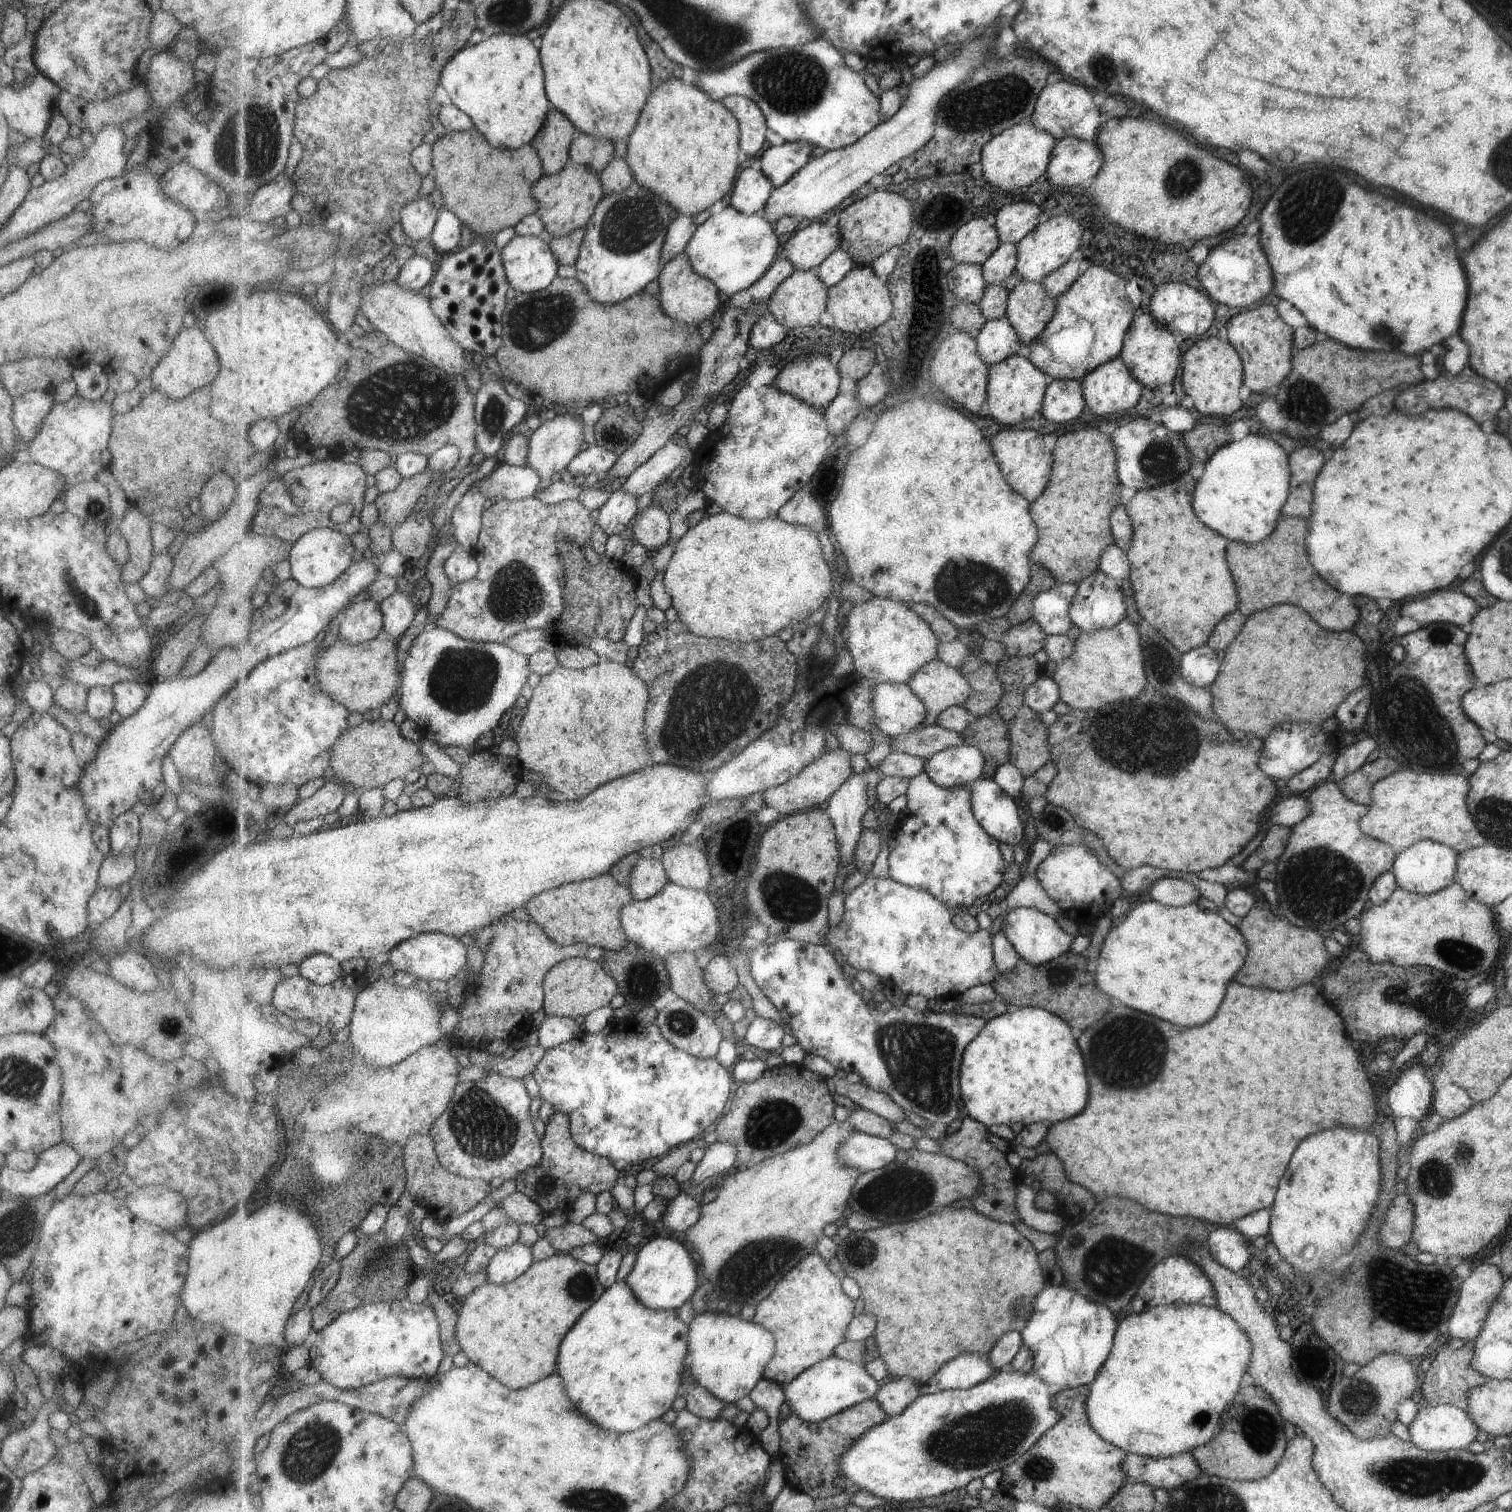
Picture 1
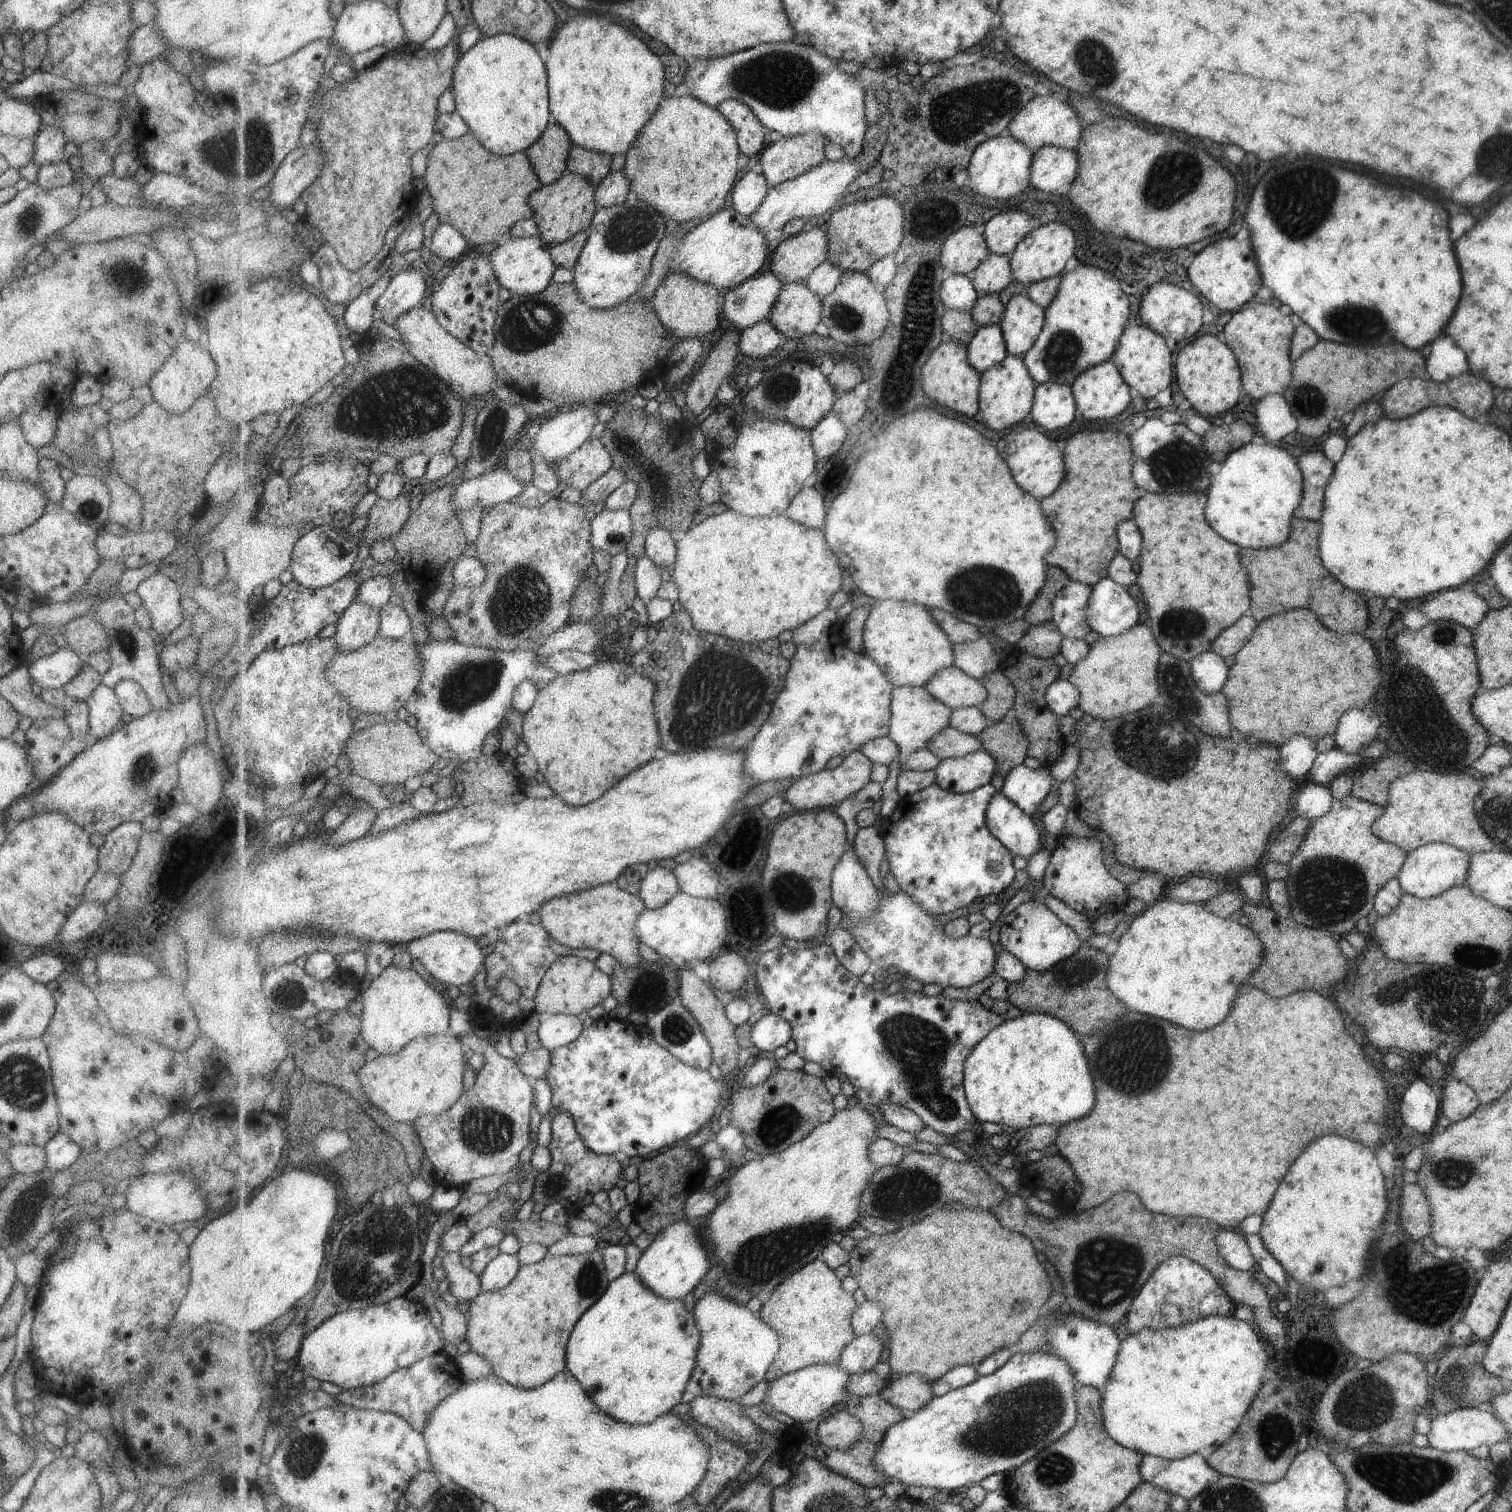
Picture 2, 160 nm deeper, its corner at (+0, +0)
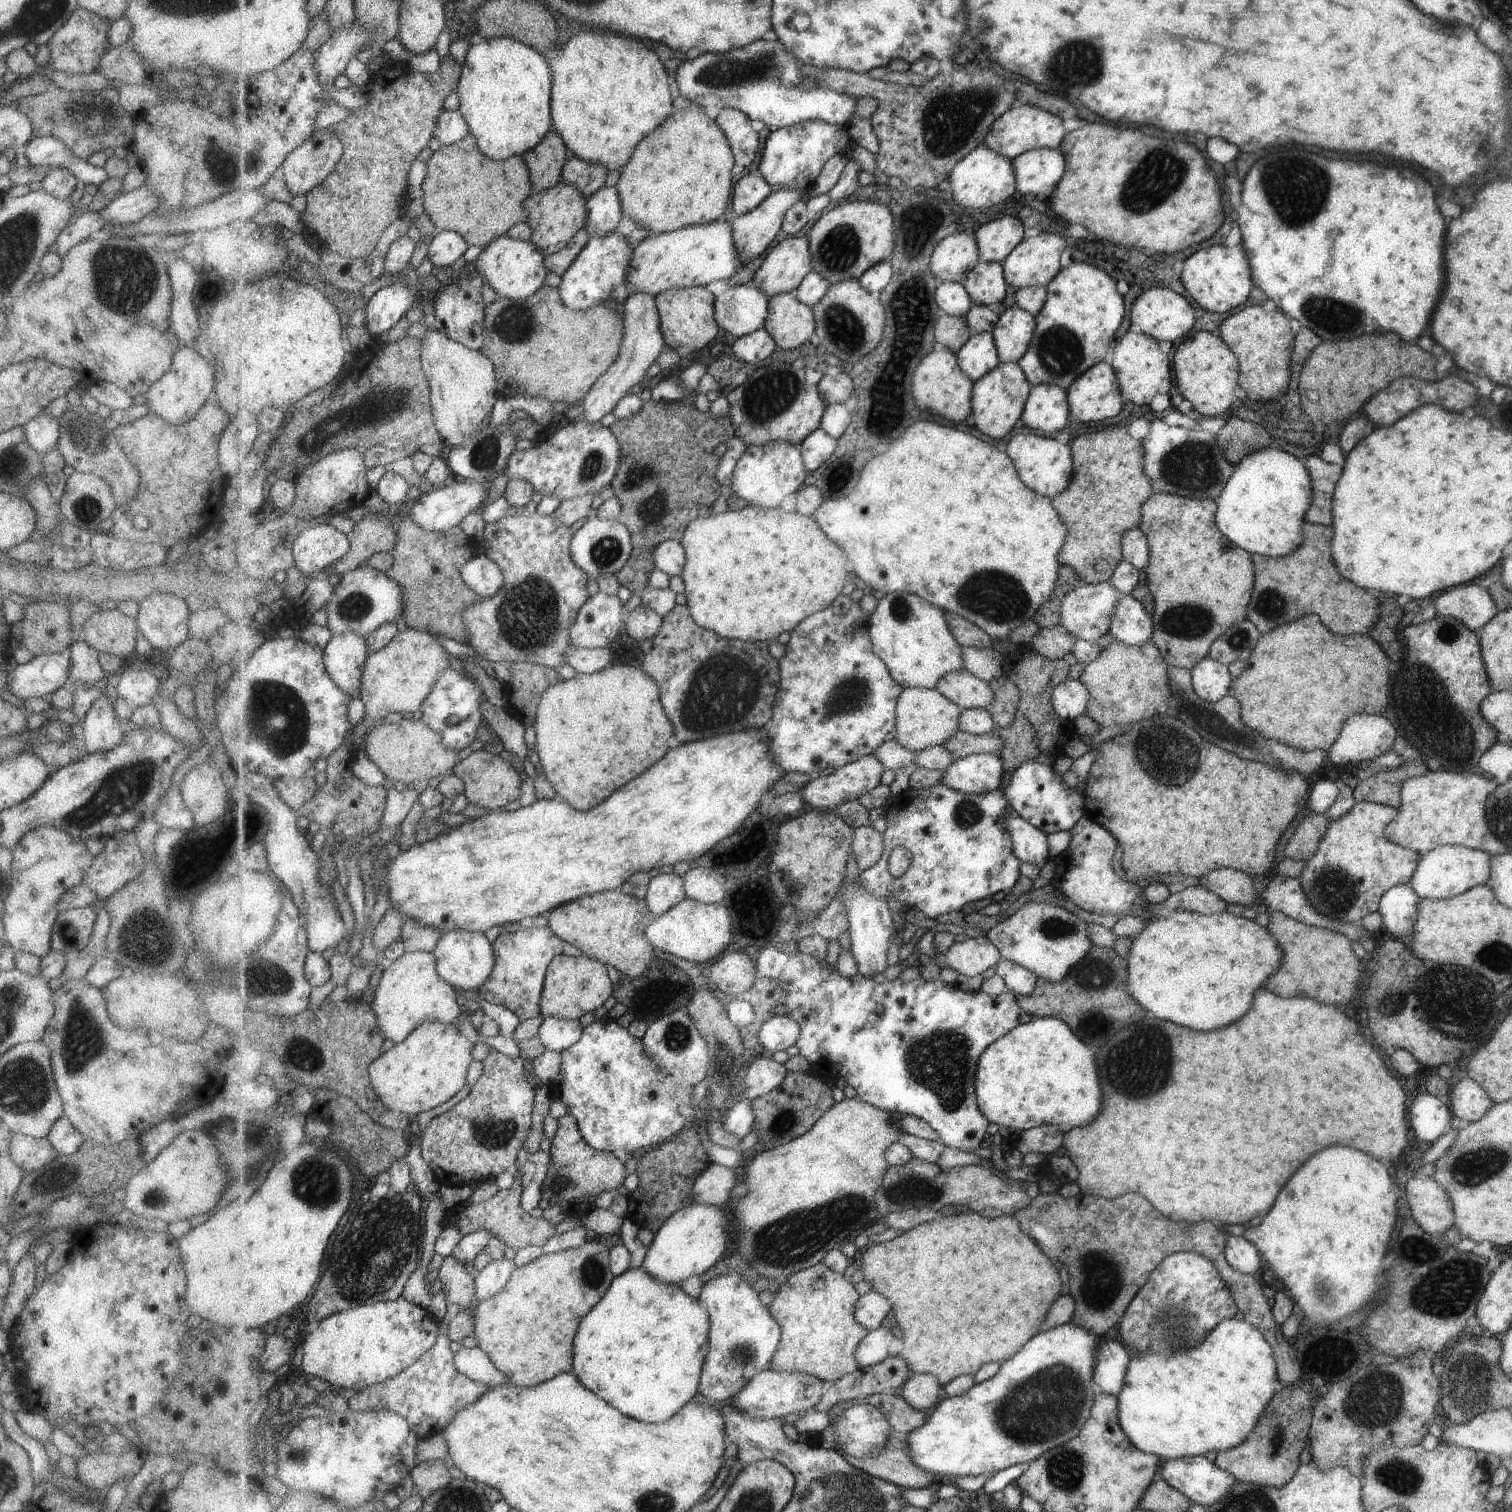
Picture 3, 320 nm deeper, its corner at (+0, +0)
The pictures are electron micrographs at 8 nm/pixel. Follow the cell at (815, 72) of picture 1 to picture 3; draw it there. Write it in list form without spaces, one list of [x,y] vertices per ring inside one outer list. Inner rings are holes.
[[[759,39],[726,53],[705,52],[696,59],[687,59],[678,66],[675,80],[678,93],[693,104],[736,108],[768,127],[782,129],[813,119],[847,124],[855,114],[857,96],[808,83],[807,91],[801,92],[797,84],[801,77],[805,78],[804,66],[805,63],[790,53],[781,41]]]

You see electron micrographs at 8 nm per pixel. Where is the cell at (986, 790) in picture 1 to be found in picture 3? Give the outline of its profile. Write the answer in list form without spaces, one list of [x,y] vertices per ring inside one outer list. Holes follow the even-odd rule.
[[[1013,809],[1006,813],[1006,827],[1012,834],[1016,855],[1022,862],[1042,867],[1047,858],[1047,838],[1041,829]]]

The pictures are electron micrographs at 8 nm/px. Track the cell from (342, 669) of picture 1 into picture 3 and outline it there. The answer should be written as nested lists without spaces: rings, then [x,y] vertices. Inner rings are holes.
[[[406,627],[399,630],[397,636],[383,650],[369,654],[365,663],[362,694],[359,698],[363,700],[369,718],[361,724],[361,728],[367,728],[376,720],[385,718],[389,712],[411,714],[415,710],[421,710],[442,672],[455,665],[456,662],[431,631]]]

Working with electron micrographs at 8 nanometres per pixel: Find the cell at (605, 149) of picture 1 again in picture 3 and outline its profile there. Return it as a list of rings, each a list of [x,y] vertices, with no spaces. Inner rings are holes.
[[[570,154],[564,166],[562,182],[577,187],[588,199],[607,184],[609,169]]]

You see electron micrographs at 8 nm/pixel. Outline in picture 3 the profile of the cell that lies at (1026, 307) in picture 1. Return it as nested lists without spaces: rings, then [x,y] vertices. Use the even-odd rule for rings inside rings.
[[[1015,305],[1000,311],[1000,319],[992,332],[1000,359],[1004,363],[1019,363],[1031,348],[1037,326],[1036,315]]]

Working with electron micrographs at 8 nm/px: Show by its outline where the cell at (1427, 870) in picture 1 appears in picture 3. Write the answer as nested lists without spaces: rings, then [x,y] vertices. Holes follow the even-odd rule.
[[[1439,845],[1420,853],[1416,870],[1407,884],[1420,895],[1420,898],[1451,898],[1468,888],[1485,885],[1489,878],[1489,861],[1491,855],[1485,851],[1481,852],[1461,845]]]

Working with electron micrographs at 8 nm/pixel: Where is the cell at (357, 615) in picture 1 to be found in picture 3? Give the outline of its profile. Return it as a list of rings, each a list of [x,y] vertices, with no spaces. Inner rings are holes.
[[[338,634],[324,648],[324,661],[332,679],[351,696],[362,694],[362,676],[368,660],[367,637]]]

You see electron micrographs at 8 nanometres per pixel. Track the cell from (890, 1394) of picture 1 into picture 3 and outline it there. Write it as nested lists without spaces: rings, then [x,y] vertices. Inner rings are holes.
[[[914,1373],[897,1393],[911,1406],[926,1413],[934,1411],[945,1396],[944,1385],[931,1373]]]

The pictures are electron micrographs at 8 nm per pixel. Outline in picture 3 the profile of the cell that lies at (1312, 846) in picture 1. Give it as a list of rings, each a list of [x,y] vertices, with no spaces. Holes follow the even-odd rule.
[[[1357,801],[1343,816],[1329,821],[1317,850],[1304,861],[1297,877],[1311,906],[1322,915],[1357,923],[1379,909],[1380,898],[1395,884],[1407,884],[1420,853],[1390,843],[1384,828],[1397,816],[1396,808]]]

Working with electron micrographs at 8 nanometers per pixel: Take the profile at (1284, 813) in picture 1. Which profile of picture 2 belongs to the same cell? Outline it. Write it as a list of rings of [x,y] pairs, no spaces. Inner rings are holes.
[[[1304,781],[1297,798],[1294,798],[1291,818],[1301,817],[1312,821],[1330,808],[1332,796],[1326,785]]]

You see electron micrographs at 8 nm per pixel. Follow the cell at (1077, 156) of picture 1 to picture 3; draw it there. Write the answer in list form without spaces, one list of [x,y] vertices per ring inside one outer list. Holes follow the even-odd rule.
[[[1058,148],[1031,149],[1012,161],[1016,168],[1017,190],[1044,198],[1049,197],[1066,169],[1066,160]]]

